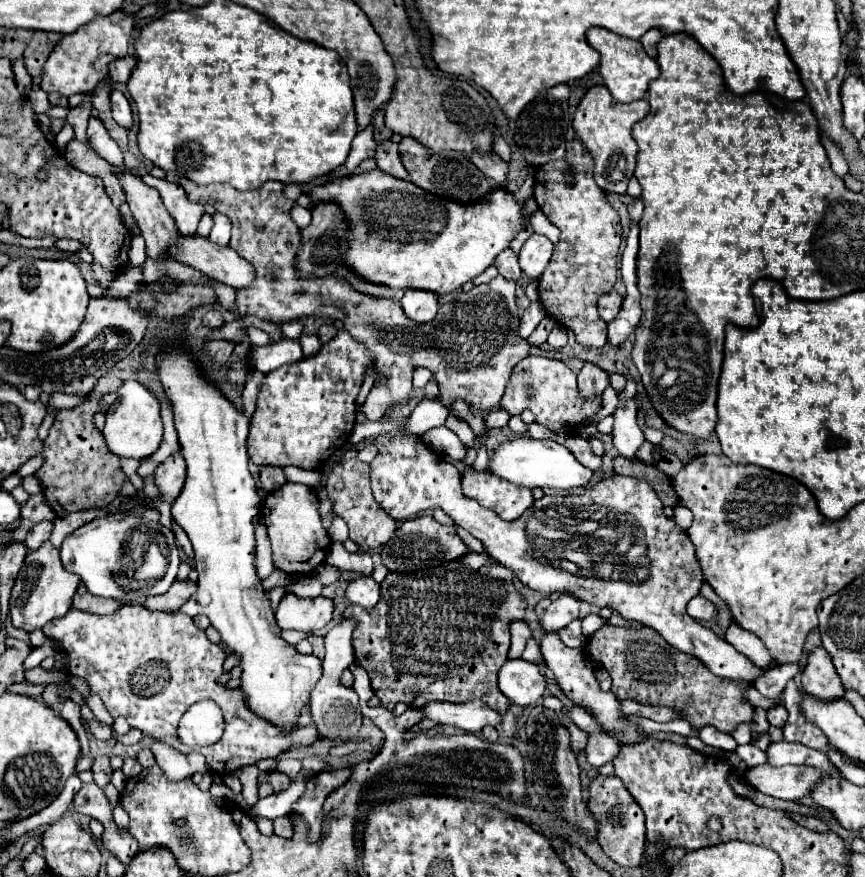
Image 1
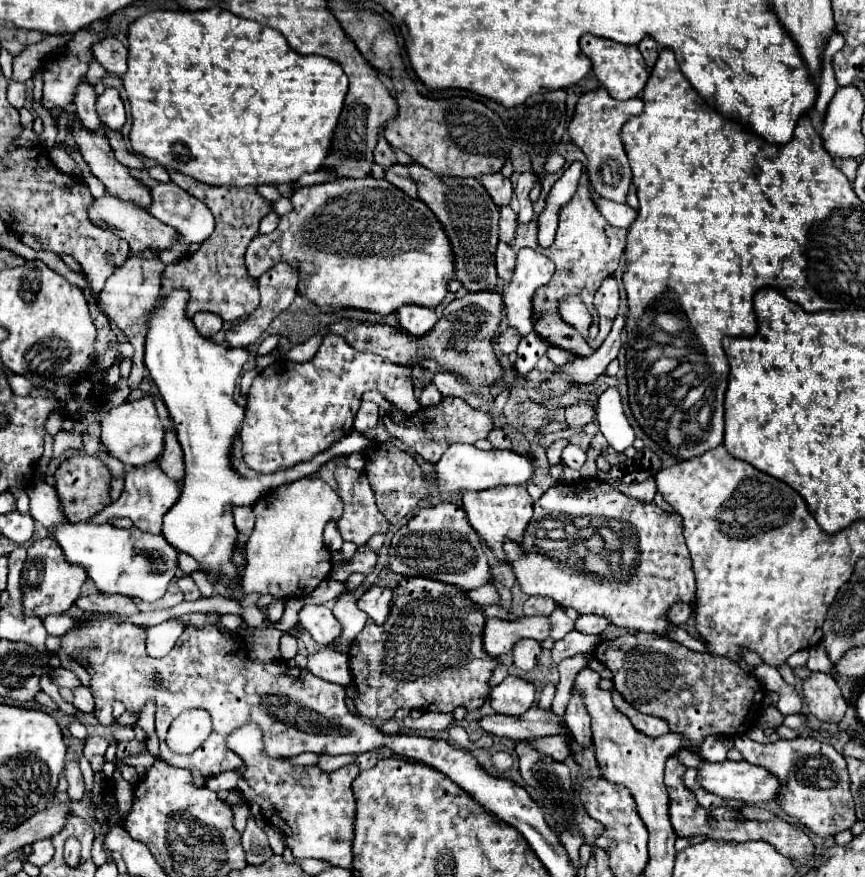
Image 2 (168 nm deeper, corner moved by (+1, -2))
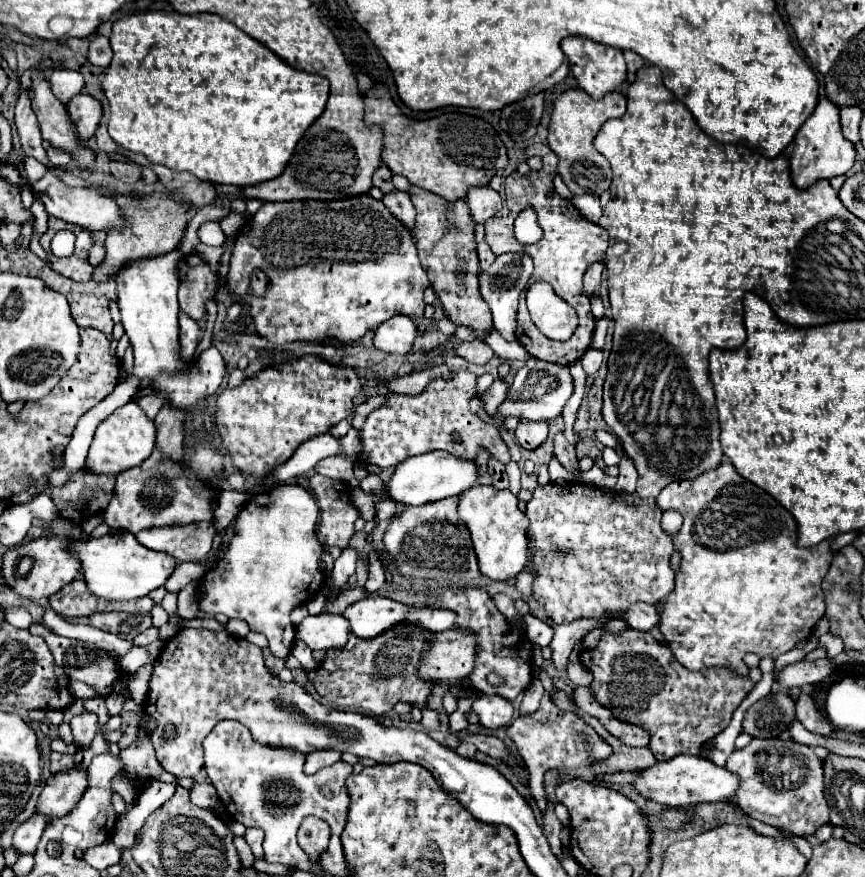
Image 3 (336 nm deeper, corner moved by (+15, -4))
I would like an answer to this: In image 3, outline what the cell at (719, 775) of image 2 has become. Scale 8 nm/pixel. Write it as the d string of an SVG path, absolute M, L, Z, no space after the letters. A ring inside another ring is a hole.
M677 755L669 761L661 761L649 769L643 771L643 775L635 781L635 789L657 803L671 805L671 807L685 807L693 803L719 803L719 801L729 801L735 797L739 789L741 779L727 771L725 767L715 765L713 761L699 757L699 755Z

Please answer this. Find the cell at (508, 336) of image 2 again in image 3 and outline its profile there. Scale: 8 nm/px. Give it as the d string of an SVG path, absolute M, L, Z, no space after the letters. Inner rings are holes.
M467 341L467 343L459 343L455 345L453 349L459 357L465 357L467 361L471 363L477 363L477 365L483 365L487 363L495 353L489 345L485 345L485 341Z

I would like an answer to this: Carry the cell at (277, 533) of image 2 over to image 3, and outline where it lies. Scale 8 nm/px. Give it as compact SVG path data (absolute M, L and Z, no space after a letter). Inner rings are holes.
M279 485L279 487L275 487L275 489L267 491L267 493L255 495L255 497L243 507L243 511L235 517L233 529L231 529L231 537L229 537L229 541L227 541L229 547L227 547L225 553L221 555L221 559L219 559L215 571L209 571L209 573L203 577L203 581L201 581L199 609L205 611L205 613L225 613L227 617L239 617L239 619L247 621L249 627L251 627L251 631L259 631L259 633L263 633L263 635L269 639L269 649L271 649L271 653L273 653L275 657L285 659L285 657L289 655L293 643L295 643L295 627L293 627L293 623L291 623L291 619L289 619L289 613L291 613L291 609L293 609L295 605L307 603L307 601L313 597L313 591L319 591L319 589L321 589L321 587L317 587L317 585L323 581L323 573L319 571L319 555L321 555L321 549L323 549L323 547L321 547L321 543L317 541L317 531L315 531L315 529L317 529L317 521L319 521L319 507L317 507L317 501L315 501L315 497L313 497L305 487L301 487L301 485Z

